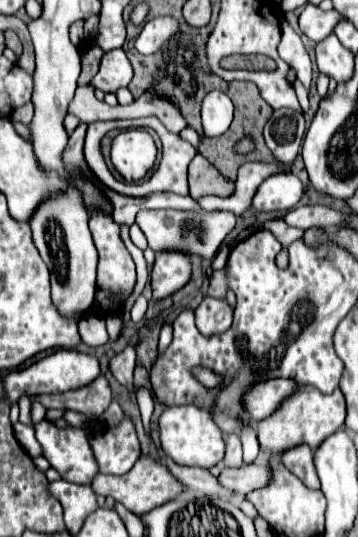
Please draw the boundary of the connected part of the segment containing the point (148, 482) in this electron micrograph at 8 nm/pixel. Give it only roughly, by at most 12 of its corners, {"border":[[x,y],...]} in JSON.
{"border":[[140,456],[122,476],[96,474],[90,488],[132,514],[176,498],[184,486],[164,462]]}

